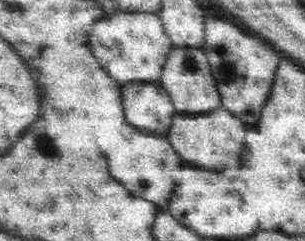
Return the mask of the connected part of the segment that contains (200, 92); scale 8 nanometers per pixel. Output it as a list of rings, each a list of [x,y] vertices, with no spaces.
[[[175,46],[168,56],[168,63],[160,77],[171,93],[172,102],[178,112],[206,113],[224,107],[224,98],[216,83],[207,53],[202,48]]]

